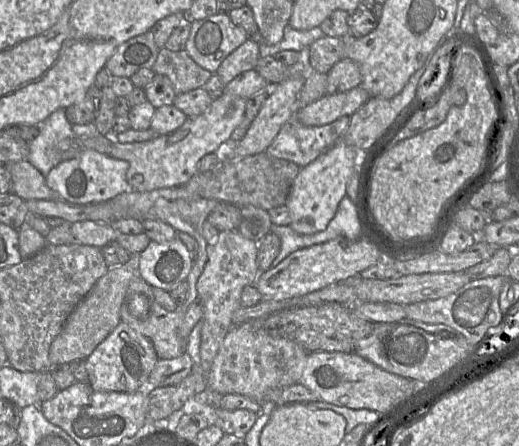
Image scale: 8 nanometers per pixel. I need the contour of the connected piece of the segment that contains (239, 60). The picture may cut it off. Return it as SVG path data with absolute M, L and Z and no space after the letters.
M248 38L223 60L214 74L226 85L238 75L254 69L259 58L258 43Z

